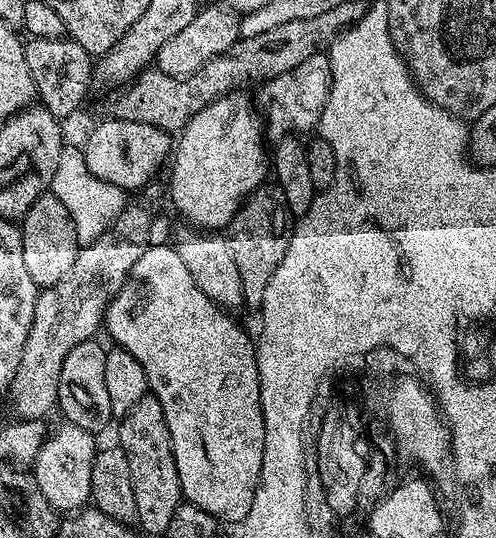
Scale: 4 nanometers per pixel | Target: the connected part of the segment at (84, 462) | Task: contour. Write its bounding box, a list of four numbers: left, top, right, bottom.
[32,423,95,514]

